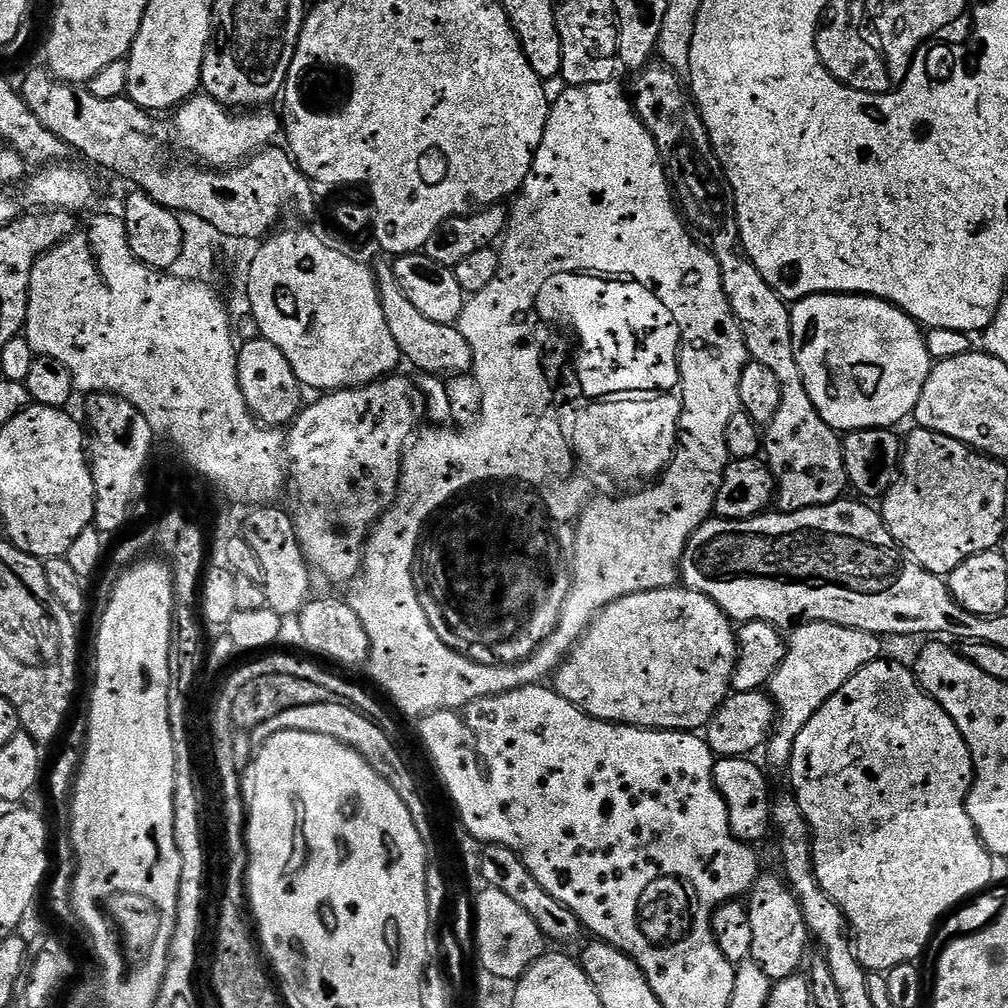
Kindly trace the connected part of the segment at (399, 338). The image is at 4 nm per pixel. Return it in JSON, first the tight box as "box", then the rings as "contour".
{"box":[374,267,473,374],"contour":[[[377,267],[374,275],[380,286],[380,301],[386,314],[386,324],[390,326],[390,334],[394,334],[394,342],[398,342],[400,355],[407,363],[409,360],[416,367],[414,369],[421,373],[468,374],[473,371],[470,342],[462,336],[459,327],[430,322],[430,318],[426,318],[426,314],[419,312],[410,298],[402,294],[391,267]]]}

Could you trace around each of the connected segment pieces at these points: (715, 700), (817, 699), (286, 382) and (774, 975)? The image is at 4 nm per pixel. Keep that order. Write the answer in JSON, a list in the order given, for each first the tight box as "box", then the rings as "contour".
[{"box":[554,586,739,732],"contour":[[[683,586],[639,592],[630,594],[626,598],[618,598],[597,614],[591,626],[576,643],[576,647],[564,657],[560,667],[556,669],[554,691],[562,698],[566,698],[566,702],[578,706],[596,720],[607,720],[609,724],[629,724],[635,728],[655,728],[661,732],[696,732],[712,721],[714,713],[722,707],[733,691],[732,675],[736,669],[736,658],[739,654],[738,632],[733,621],[729,620],[728,615],[710,598],[706,598],[706,594],[698,594]]]},{"box":[766,626,882,766],"contour":[[[800,626],[796,630],[797,632],[793,636],[787,637],[788,653],[782,662],[782,666],[778,666],[778,670],[772,676],[770,685],[770,695],[778,709],[778,719],[766,745],[766,753],[768,752],[769,758],[780,766],[787,765],[788,761],[791,760],[792,743],[796,741],[796,736],[802,730],[802,726],[806,726],[806,722],[810,722],[810,718],[814,718],[818,709],[849,678],[858,674],[858,670],[862,670],[862,666],[879,660],[882,656],[882,652],[880,652],[881,637],[875,636],[873,632],[860,632],[857,628],[838,628],[835,626]]]},{"box":[236,338,305,429],"contour":[[[263,338],[255,339],[248,340],[245,344],[243,341],[236,353],[238,382],[242,386],[246,406],[261,425],[274,429],[279,429],[280,424],[291,425],[302,411],[302,405],[305,403],[305,389],[302,387],[300,379],[294,374],[286,354],[282,354],[282,350],[278,350],[278,346],[274,346],[274,342]]]},{"box":[746,875,810,982],"contour":[[[779,875],[776,876],[757,876],[752,891],[746,896],[750,930],[754,930],[750,960],[773,982],[788,979],[801,971],[800,963],[804,960],[808,940],[810,944],[810,933],[800,909],[800,902],[787,883]]]}]

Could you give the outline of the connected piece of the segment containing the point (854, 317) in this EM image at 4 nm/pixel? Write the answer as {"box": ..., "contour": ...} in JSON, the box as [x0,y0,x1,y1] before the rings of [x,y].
{"box":[791,294,933,434],"contour":[[[825,294],[823,296],[807,296],[795,301],[791,305],[792,310],[792,337],[794,338],[794,350],[796,361],[802,370],[802,378],[806,386],[806,394],[810,394],[810,402],[818,410],[818,414],[826,423],[835,428],[837,433],[847,434],[857,432],[859,428],[892,428],[899,420],[904,420],[915,413],[918,406],[918,398],[922,394],[922,386],[926,386],[926,378],[932,372],[933,359],[928,349],[926,332],[921,325],[916,323],[899,308],[897,304],[891,304],[885,300],[879,300],[873,296],[858,296],[855,294]]]}

